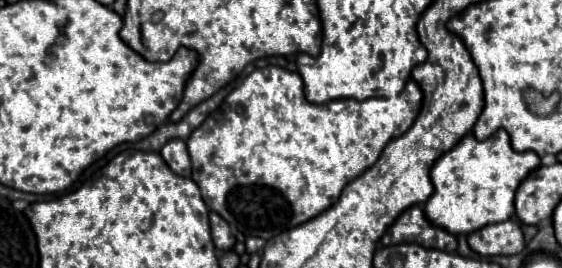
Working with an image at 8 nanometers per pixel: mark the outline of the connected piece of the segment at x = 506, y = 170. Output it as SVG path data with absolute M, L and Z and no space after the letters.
M498 129L486 141L476 141L474 135L466 135L460 143L444 153L432 167L434 193L424 205L424 213L434 227L442 227L452 235L468 235L484 223L500 223L514 213L514 193L524 175L540 167L540 157L532 151L518 153L510 145L510 137L504 129Z

